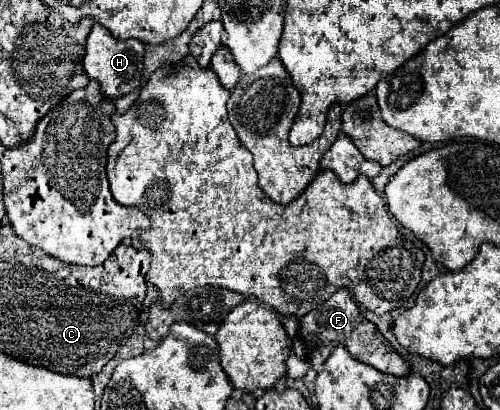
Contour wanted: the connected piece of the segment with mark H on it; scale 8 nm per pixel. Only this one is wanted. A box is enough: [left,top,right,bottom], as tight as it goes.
[83,24,145,100]

